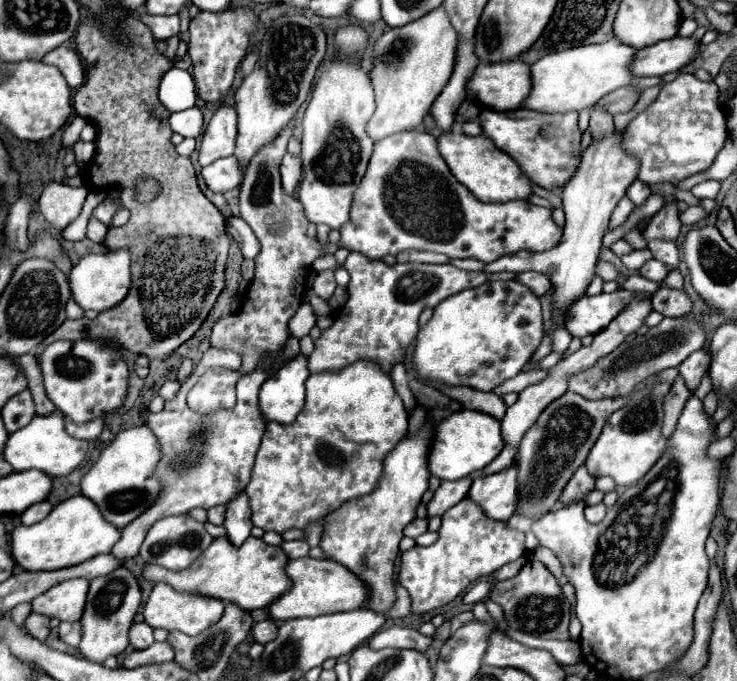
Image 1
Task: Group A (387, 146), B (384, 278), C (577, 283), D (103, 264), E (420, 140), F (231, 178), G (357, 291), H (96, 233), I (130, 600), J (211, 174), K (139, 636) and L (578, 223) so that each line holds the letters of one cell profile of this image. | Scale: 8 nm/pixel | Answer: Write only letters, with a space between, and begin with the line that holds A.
A E
B G
C L
D
F J
H
I
K

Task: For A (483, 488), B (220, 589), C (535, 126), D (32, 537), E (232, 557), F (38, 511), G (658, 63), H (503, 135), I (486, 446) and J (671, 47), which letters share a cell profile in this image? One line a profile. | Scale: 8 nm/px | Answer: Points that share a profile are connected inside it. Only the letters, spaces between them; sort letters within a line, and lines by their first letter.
A
B E
C H
D
F
G J
I

